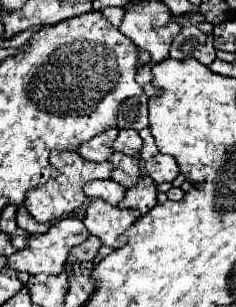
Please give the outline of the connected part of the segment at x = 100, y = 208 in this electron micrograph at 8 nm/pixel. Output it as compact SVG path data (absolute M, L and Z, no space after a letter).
M92 198L84 218L86 228L92 236L100 238L104 246L118 248L118 236L136 222L138 210L126 210L104 202L102 198Z

